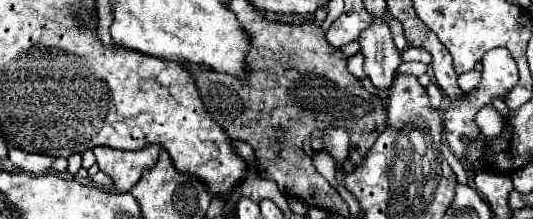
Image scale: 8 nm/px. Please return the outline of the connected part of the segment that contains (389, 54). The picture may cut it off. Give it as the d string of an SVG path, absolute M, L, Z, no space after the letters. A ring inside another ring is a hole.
M376 18L374 24L362 32L360 48L364 54L364 72L378 90L380 100L388 106L388 90L392 86L394 74L402 62L398 48L390 38L390 28L384 20Z

